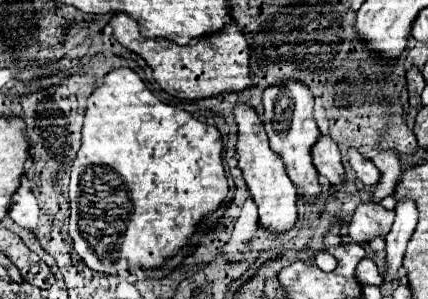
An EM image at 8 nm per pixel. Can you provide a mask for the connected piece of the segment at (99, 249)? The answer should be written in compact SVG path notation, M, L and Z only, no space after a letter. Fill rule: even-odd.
M113 70L105 76L103 84L95 88L93 96L87 100L87 112L85 112L85 124L83 124L83 144L79 148L79 154L71 168L71 184L69 184L69 204L71 204L71 216L69 216L69 236L73 238L73 248L81 256L81 260L95 272L101 274L119 274L121 270L133 270L133 268L159 268L163 262L171 256L175 256L183 246L187 246L189 238L193 236L197 224L211 212L215 212L221 202L227 198L229 184L225 178L223 162L223 138L215 126L209 126L205 122L195 120L189 112L185 112L179 106L167 106L159 98L155 98L147 86L141 82L141 78L129 70Z

